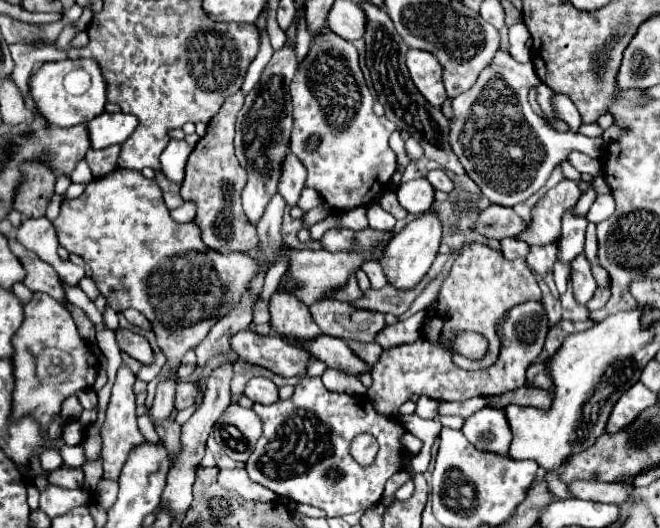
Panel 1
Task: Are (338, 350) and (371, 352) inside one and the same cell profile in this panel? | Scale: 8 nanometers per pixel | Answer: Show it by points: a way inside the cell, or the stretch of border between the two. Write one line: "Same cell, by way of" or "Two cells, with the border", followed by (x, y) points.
Two cells, with the border (348, 341), (349, 348), (353, 350), (353, 352), (359, 358), (361, 358), (361, 360), (365, 362), (366, 365), (368, 365), (368, 367), (370, 367)

